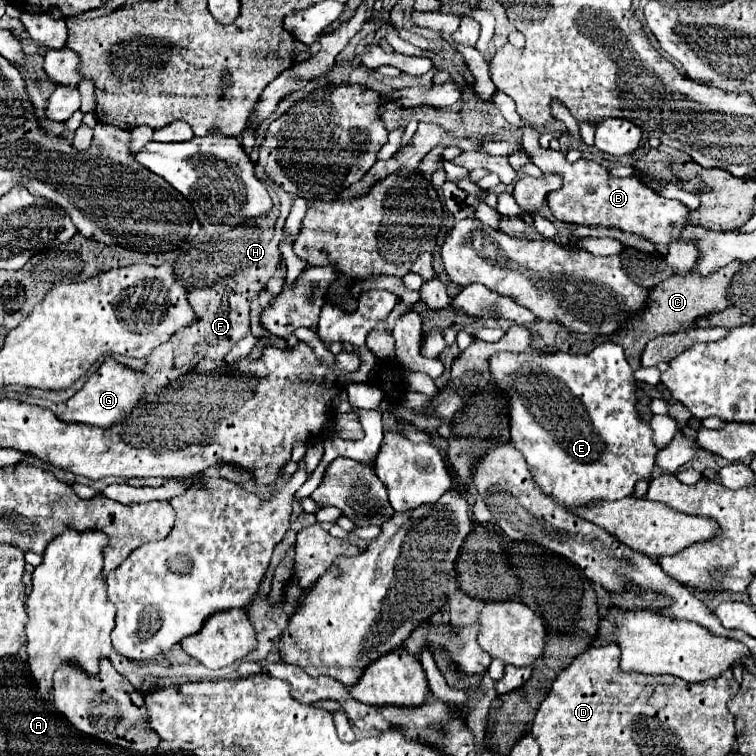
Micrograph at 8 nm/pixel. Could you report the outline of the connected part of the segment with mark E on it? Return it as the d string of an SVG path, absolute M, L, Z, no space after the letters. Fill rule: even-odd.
M601 343L589 355L501 351L489 361L489 373L495 387L509 401L511 443L523 453L535 483L565 507L585 505L589 501L615 501L629 497L639 479L649 479L655 467L657 447L649 423L637 413L637 381L629 367L623 347L617 343Z

